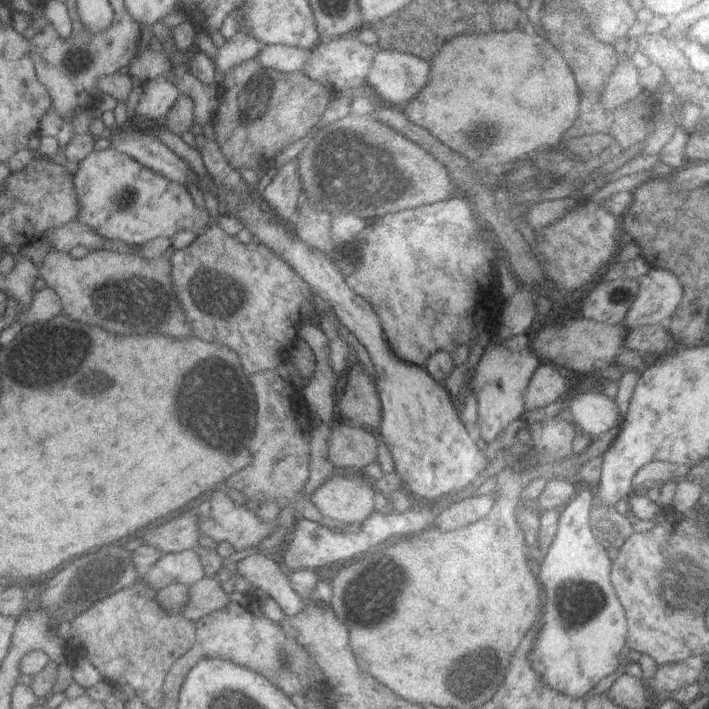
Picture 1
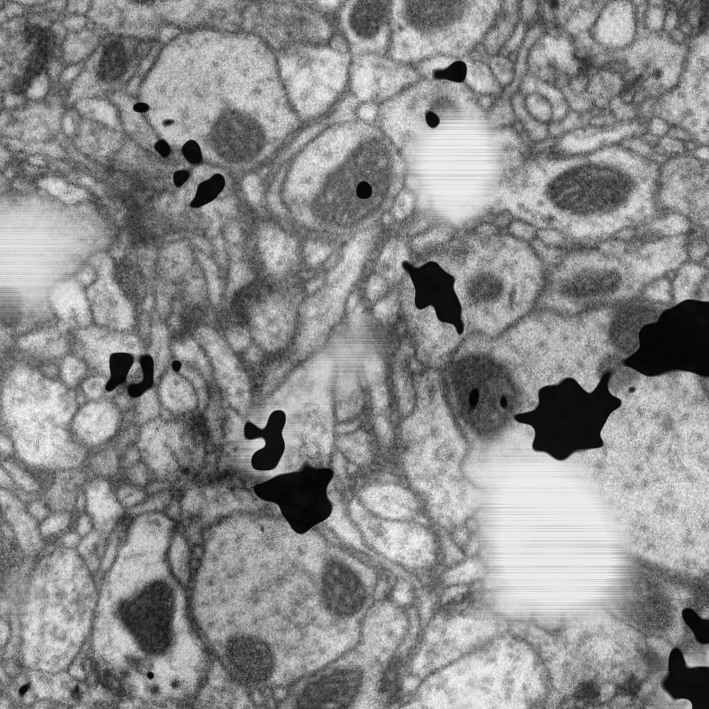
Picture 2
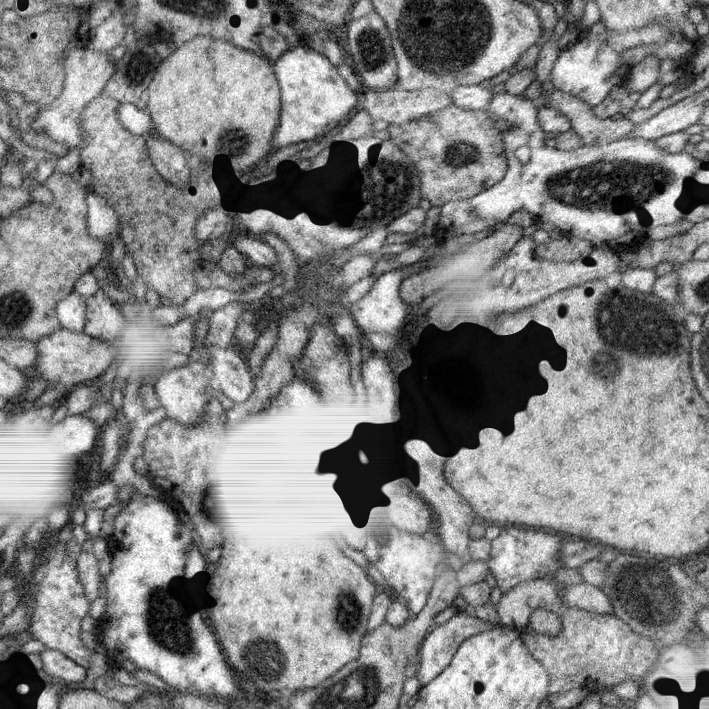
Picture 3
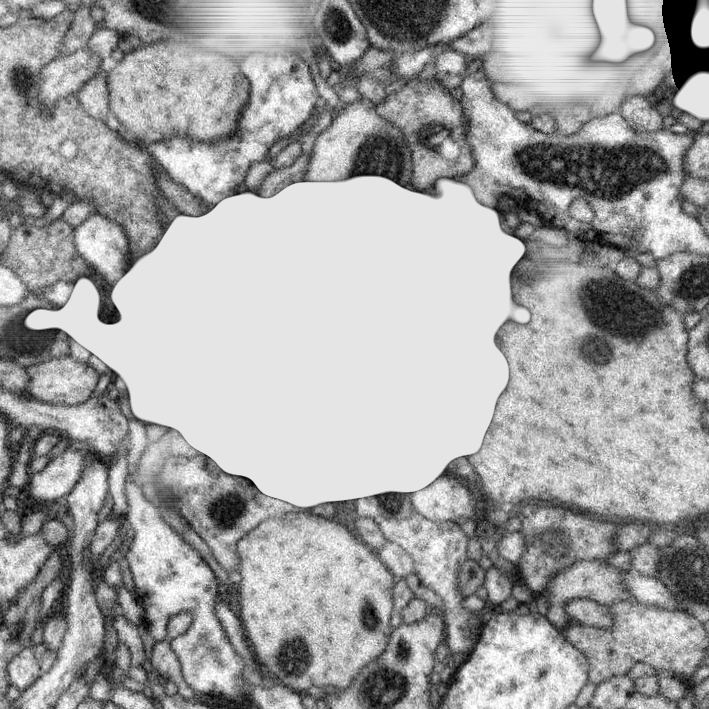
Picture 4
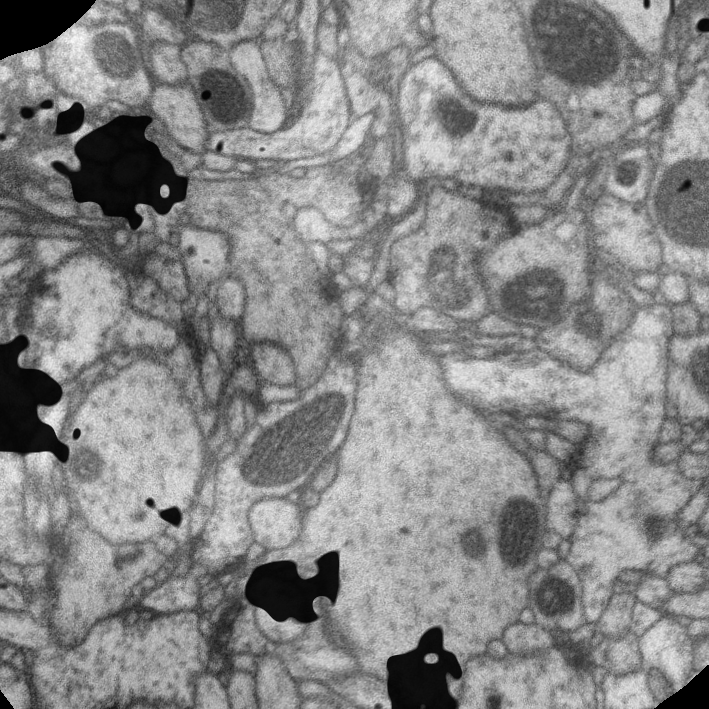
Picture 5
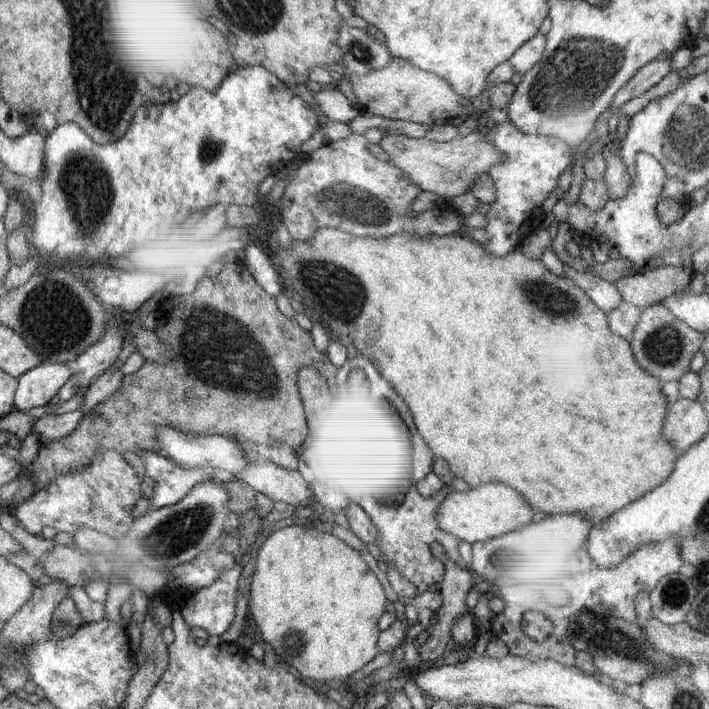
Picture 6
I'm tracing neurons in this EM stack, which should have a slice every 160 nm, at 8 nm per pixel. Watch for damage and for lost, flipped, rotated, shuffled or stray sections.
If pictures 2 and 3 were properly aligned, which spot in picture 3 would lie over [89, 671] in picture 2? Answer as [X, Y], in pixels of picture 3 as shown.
[86, 652]

